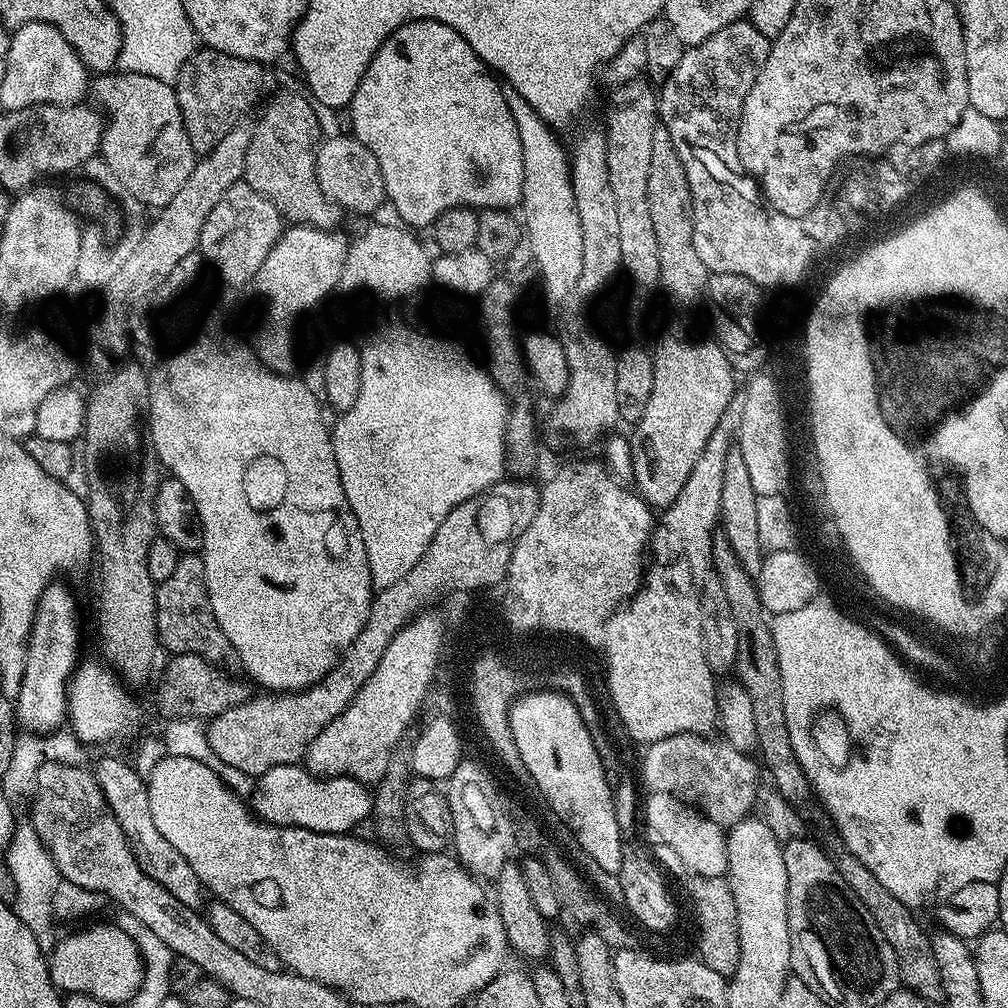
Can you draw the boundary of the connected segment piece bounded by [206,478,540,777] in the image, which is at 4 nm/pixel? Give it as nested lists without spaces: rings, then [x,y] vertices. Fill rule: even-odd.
[[[505,478],[494,487],[487,488],[485,492],[479,492],[474,498],[454,506],[454,510],[446,514],[442,526],[438,526],[438,534],[434,534],[426,554],[422,554],[420,561],[399,578],[398,582],[373,595],[364,629],[360,631],[358,638],[354,638],[354,642],[345,650],[338,663],[316,684],[303,688],[300,692],[253,695],[246,702],[230,710],[222,710],[222,714],[207,721],[208,744],[217,758],[253,777],[260,776],[274,766],[300,764],[304,755],[308,753],[310,742],[314,742],[314,738],[318,738],[318,734],[322,734],[322,730],[326,730],[326,726],[330,726],[330,722],[334,722],[334,718],[338,718],[338,714],[342,714],[342,710],[350,706],[358,690],[362,690],[366,678],[370,678],[370,674],[374,674],[375,668],[378,667],[378,662],[382,662],[386,646],[394,642],[396,635],[411,620],[427,612],[437,602],[443,601],[444,596],[451,592],[472,591],[473,585],[484,584],[485,581],[497,580],[508,575],[512,547],[526,530],[526,526],[530,526],[534,514],[538,514],[540,505],[540,488],[528,483],[532,482],[524,478]]]

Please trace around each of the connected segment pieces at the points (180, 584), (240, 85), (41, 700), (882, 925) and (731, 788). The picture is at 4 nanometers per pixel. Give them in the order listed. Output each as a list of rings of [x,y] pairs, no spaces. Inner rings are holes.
[[[181,555],[170,578],[156,586],[156,635],[159,643],[169,648],[169,653],[193,652],[223,672],[236,674],[241,671],[238,650],[230,646],[230,638],[222,634],[222,626],[218,626],[212,613],[203,555]]]
[[[205,47],[198,50],[182,66],[174,81],[182,122],[197,154],[207,154],[226,138],[235,124],[241,123],[243,112],[248,112],[260,96],[264,84],[265,65],[246,58],[234,58]]]
[[[60,583],[49,584],[36,607],[32,633],[28,639],[26,670],[14,701],[17,725],[29,733],[54,732],[65,723],[68,715],[68,685],[81,659],[76,600],[71,590]]]
[[[829,834],[822,840],[822,844],[831,856],[838,874],[842,874],[842,882],[846,882],[850,890],[854,890],[862,906],[870,910],[870,918],[874,918],[878,930],[882,930],[882,938],[890,942],[898,962],[901,985],[909,992],[917,992],[929,1005],[939,1005],[944,999],[944,987],[938,974],[938,962],[934,962],[934,950],[929,933],[924,933],[923,926],[912,917],[915,916],[913,909],[898,902],[898,898],[894,898],[894,894],[890,894],[890,890],[886,890],[886,886],[882,886],[882,882],[878,882],[878,878],[874,878],[874,874],[870,874],[870,870],[866,870],[866,866],[862,866],[862,862],[858,862],[858,858],[854,858],[854,854],[848,852],[847,846],[839,836]]]
[[[687,732],[647,745],[643,749],[644,765],[639,779],[649,793],[670,794],[692,805],[697,811],[722,828],[734,827],[739,820],[749,817],[756,804],[756,791],[760,788],[760,772],[753,757],[734,750],[723,739],[708,740],[707,735]]]

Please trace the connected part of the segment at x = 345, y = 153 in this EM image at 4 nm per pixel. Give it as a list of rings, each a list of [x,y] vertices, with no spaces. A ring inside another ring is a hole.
[[[351,134],[327,140],[328,137],[316,150],[316,177],[322,194],[345,213],[378,211],[380,203],[383,205],[386,200],[378,158]]]

